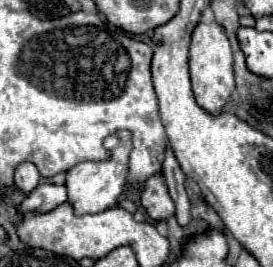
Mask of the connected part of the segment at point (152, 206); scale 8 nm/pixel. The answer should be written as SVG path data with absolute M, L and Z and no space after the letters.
M154 175L144 183L142 207L156 221L166 221L174 215L174 203L172 197L168 195L168 187L162 175Z

